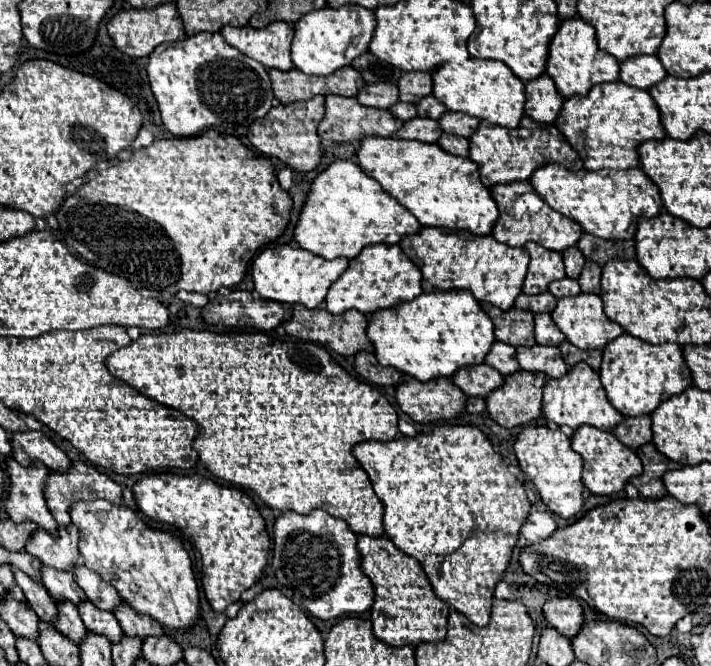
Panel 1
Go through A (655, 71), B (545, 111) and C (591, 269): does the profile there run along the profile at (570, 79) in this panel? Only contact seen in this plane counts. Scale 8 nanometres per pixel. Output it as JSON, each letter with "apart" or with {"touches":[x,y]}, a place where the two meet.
{"A":{"touches":[618,70]},"B":{"touches":[554,84]},"C":"apart"}

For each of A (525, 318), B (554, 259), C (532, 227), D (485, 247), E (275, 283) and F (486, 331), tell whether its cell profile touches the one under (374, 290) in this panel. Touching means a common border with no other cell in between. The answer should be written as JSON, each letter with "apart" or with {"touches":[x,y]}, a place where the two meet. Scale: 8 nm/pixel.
{"A":"apart","B":"apart","C":"apart","D":{"touches":[413,264]},"E":{"touches":[335,281]},"F":{"touches":[395,304]}}

